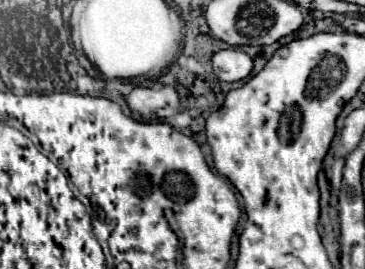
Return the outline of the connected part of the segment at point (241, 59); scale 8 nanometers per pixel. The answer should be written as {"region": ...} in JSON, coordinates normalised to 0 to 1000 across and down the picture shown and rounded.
{"region":[[[614,182],[581,204],[581,257],[603,301],[658,301],[690,264],[690,212],[663,182]]]}

